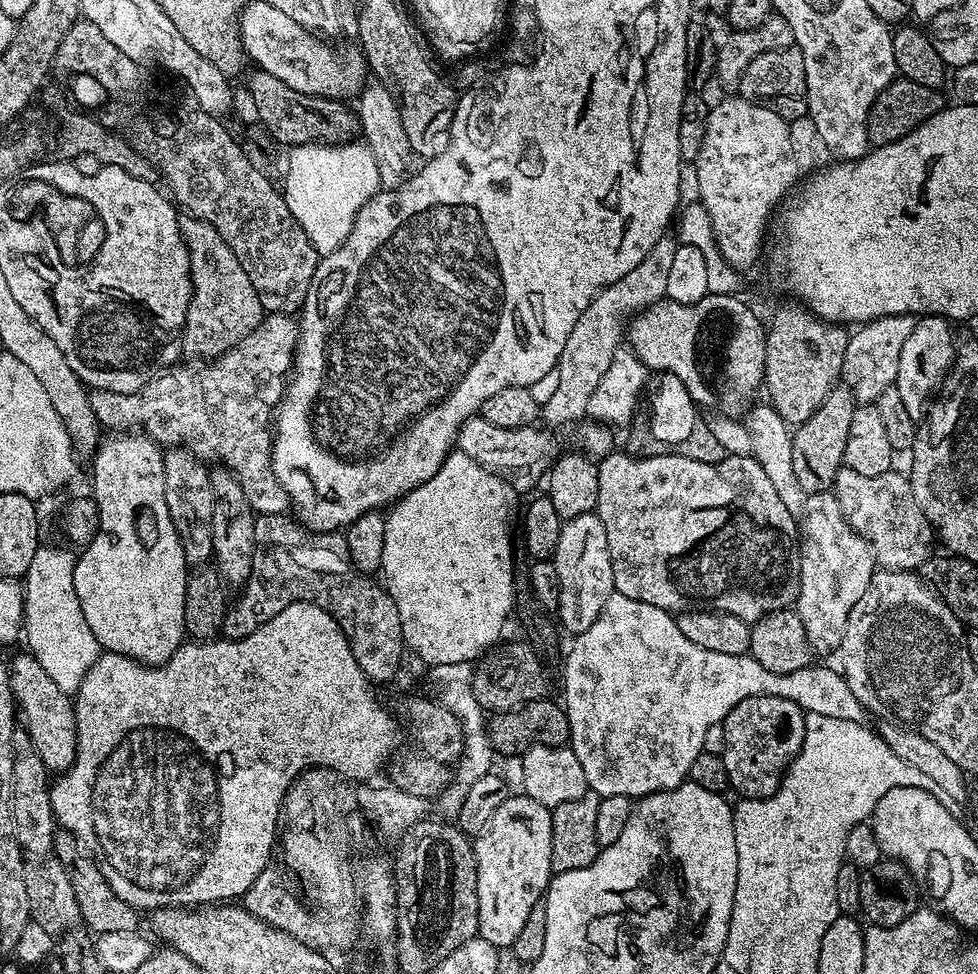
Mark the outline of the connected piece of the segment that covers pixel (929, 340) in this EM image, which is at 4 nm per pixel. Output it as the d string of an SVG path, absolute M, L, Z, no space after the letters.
M921 316L906 342L902 342L902 355L898 358L898 374L894 387L898 390L910 418L917 422L927 417L928 409L955 361L958 340L957 337L952 337L952 328L953 325L942 316Z

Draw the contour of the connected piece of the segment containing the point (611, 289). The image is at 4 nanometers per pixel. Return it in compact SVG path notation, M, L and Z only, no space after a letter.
M665 238L657 242L654 250L626 274L626 278L618 278L610 286L606 286L590 302L590 306L582 309L582 318L574 322L570 330L570 338L566 338L566 346L560 351L560 361L556 364L554 373L556 385L548 396L548 401L542 404L542 420L548 424L570 424L574 420L585 419L587 403L598 387L598 382L610 369L610 364L618 357L616 347L622 344L626 325L637 312L644 311L651 304L665 299L670 266L673 265L674 254L678 247L675 239Z

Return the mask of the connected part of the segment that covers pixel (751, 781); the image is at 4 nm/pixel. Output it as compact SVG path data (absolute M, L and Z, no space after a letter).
M751 696L724 719L723 726L726 730L726 750L724 751L724 765L728 775L728 783L737 788L741 797L749 800L763 800L766 796L773 796L780 788L780 781L784 779L792 759L800 754L800 747L804 744L804 709L797 706L793 700L778 698L777 696Z

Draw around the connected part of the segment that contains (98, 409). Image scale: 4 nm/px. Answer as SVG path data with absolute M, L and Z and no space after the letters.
M274 312L265 315L262 325L262 333L264 332L264 348L256 348L255 335L244 336L237 344L232 345L227 352L223 352L220 356L209 359L207 362L192 362L196 364L184 364L185 362L177 363L175 366L163 371L159 376L153 376L147 386L137 392L130 394L118 394L110 390L102 390L97 388L89 391L88 401L94 410L96 419L100 421L101 425L108 430L139 430L143 435L150 437L151 440L156 441L161 446L183 446L191 452L199 456L200 460L204 462L215 462L217 465L223 466L229 472L236 475L236 480L242 486L242 494L246 494L246 498L252 504L253 512L262 516L279 516L289 511L290 505L288 502L288 495L282 486L282 482L278 482L278 478L274 474L274 466L272 465L272 438L274 435L274 413L279 409L280 401L283 400L286 391L286 385L290 379L292 370L292 362L296 354L296 343L300 337L300 326L295 315L288 315L286 313Z

